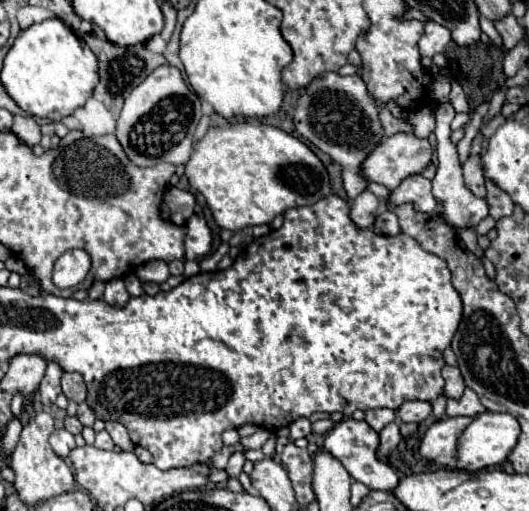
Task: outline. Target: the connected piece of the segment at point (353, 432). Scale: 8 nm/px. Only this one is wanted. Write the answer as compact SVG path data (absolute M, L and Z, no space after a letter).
M343 418L339 424L333 426L333 430L329 430L323 448L327 452L331 452L349 472L349 476L357 482L363 482L365 486L369 486L371 490L383 490L383 492L391 492L395 490L395 486L399 486L399 474L395 472L395 468L389 462L379 462L375 450L379 450L379 434L375 430L371 430L371 426L367 426L365 420L355 420L355 418Z

